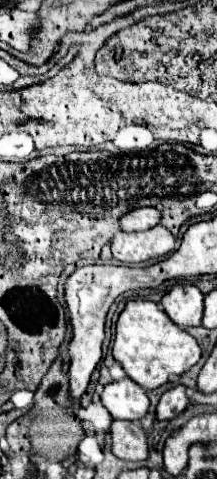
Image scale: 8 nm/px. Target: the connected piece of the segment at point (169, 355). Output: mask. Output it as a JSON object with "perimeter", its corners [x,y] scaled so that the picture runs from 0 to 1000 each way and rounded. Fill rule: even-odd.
{"perimeter":[[[585,628],[530,678],[521,745],[558,758],[567,775],[659,812],[724,812],[779,795],[779,783],[843,783],[926,745],[926,724],[899,704],[806,678],[760,649],[705,628]]]}

